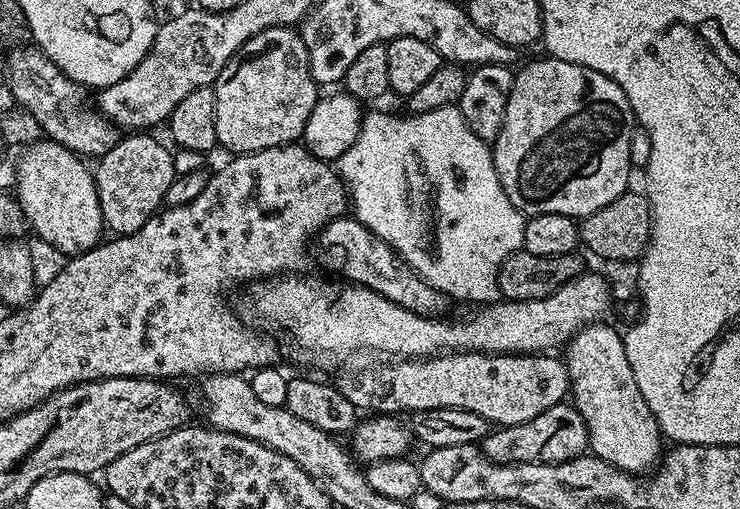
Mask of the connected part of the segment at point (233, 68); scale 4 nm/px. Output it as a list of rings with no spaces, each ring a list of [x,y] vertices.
[[[288,26],[254,34],[226,62],[214,91],[216,143],[228,154],[261,152],[279,144],[297,143],[318,99],[318,85],[308,68],[304,40],[299,31]]]

